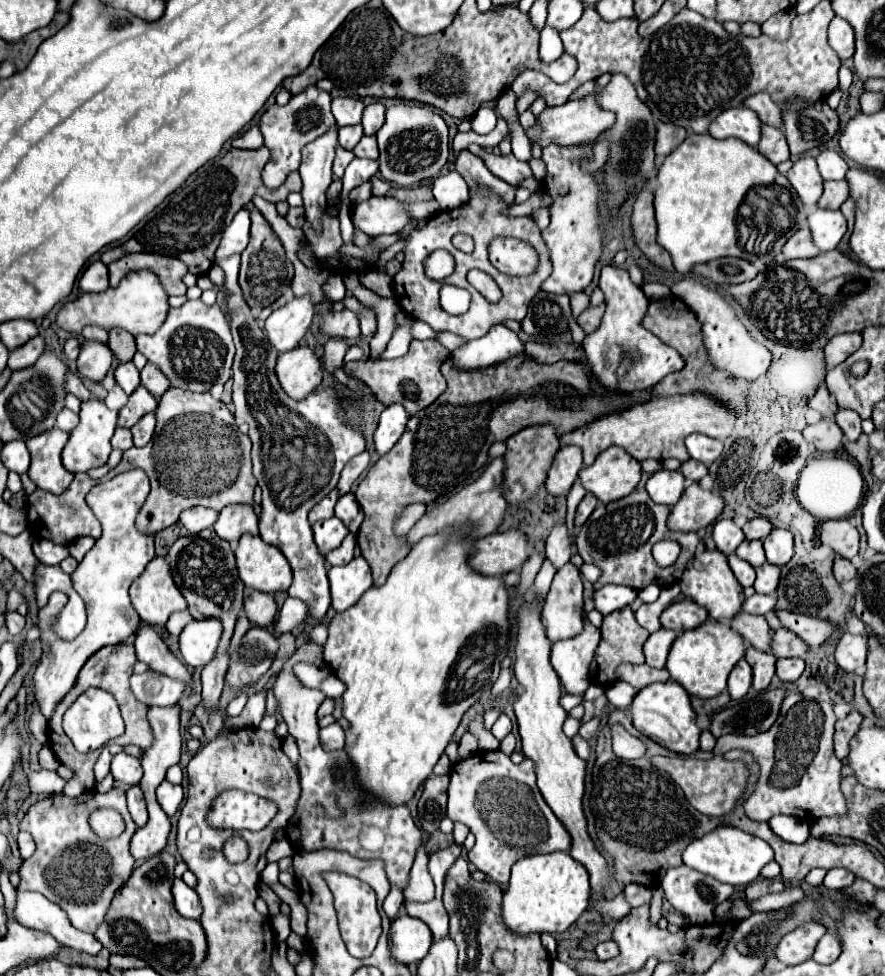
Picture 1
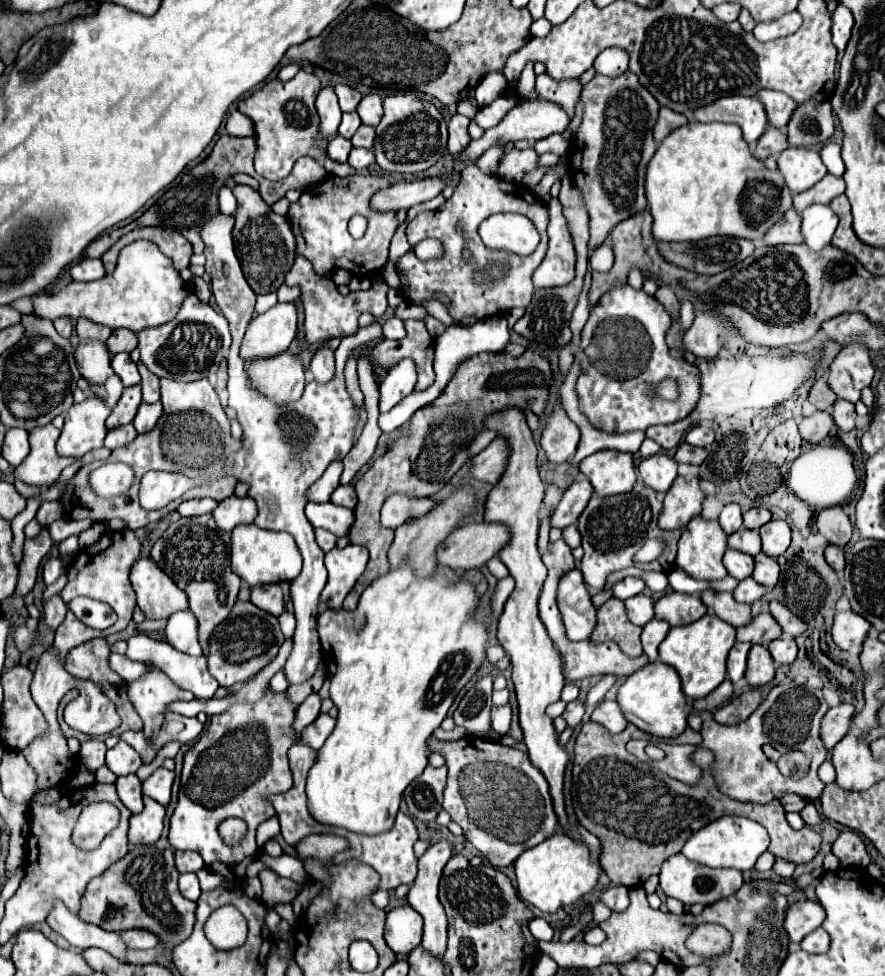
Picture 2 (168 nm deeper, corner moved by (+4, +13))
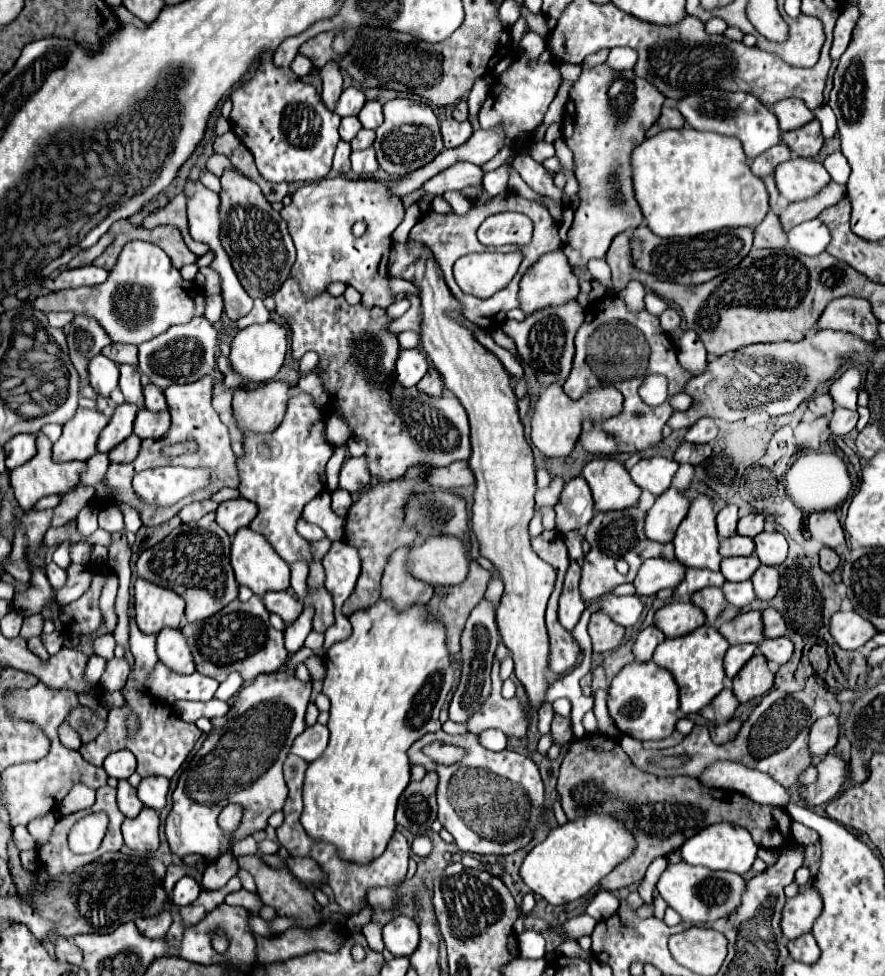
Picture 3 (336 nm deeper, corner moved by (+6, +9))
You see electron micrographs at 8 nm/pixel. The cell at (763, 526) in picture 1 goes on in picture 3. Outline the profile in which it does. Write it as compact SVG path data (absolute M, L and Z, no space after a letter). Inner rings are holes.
M751 513L743 519L739 519L739 525L737 525L737 533L739 535L747 535L747 537L755 537L763 531L763 515L759 513Z

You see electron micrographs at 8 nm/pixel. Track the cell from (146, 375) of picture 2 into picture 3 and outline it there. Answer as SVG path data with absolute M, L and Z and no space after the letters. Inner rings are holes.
M147 385L143 389L143 395L145 395L145 407L149 411L165 411L167 409L167 403L165 403L165 395L159 387L155 385Z

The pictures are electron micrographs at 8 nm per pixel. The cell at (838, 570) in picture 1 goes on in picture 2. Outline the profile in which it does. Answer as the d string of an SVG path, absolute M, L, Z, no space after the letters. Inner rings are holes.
M829 545L825 549L825 561L835 569L835 571L841 571L845 567L845 555L843 555L843 549L837 547L837 545Z

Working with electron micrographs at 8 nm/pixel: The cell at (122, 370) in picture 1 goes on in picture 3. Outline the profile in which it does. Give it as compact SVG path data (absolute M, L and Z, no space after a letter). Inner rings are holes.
M121 365L121 379L119 379L119 389L123 391L125 403L133 403L137 407L143 407L143 387L139 381L139 371L133 365Z

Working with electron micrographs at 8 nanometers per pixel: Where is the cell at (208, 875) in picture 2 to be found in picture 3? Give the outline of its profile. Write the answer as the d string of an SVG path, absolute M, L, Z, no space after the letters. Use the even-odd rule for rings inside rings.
M221 855L217 861L207 865L207 869L203 873L203 889L211 889L211 891L221 889L237 873L237 869L239 869L239 865L237 865L235 857Z

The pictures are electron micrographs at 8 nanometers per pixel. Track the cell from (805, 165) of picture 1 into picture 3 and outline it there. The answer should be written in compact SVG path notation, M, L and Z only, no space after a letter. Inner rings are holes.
M793 157L775 169L779 193L789 201L803 201L817 195L831 181L823 163L815 159Z

